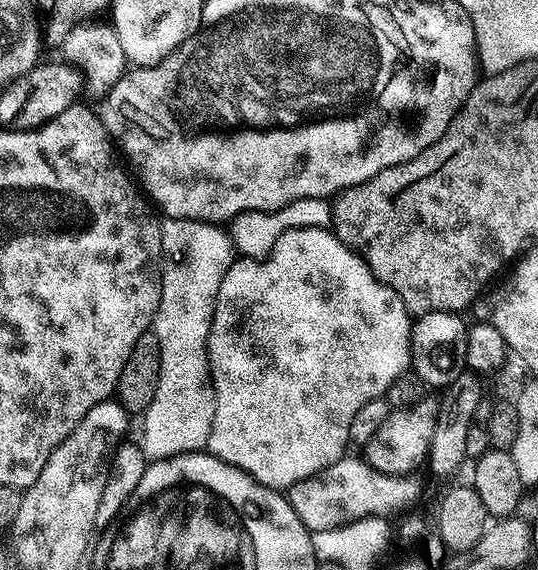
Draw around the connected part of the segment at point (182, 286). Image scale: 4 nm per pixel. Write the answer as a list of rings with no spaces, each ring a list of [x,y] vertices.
[[[164,217],[160,222],[162,235],[162,268],[160,270],[160,302],[151,332],[158,335],[158,347],[162,355],[162,367],[158,375],[158,391],[150,399],[150,407],[142,414],[144,430],[138,444],[149,462],[166,461],[183,453],[198,453],[208,448],[210,427],[214,427],[216,396],[212,386],[212,373],[208,370],[208,336],[214,315],[214,303],[218,299],[218,287],[230,271],[234,260],[232,238],[219,224],[206,221],[187,221]]]

